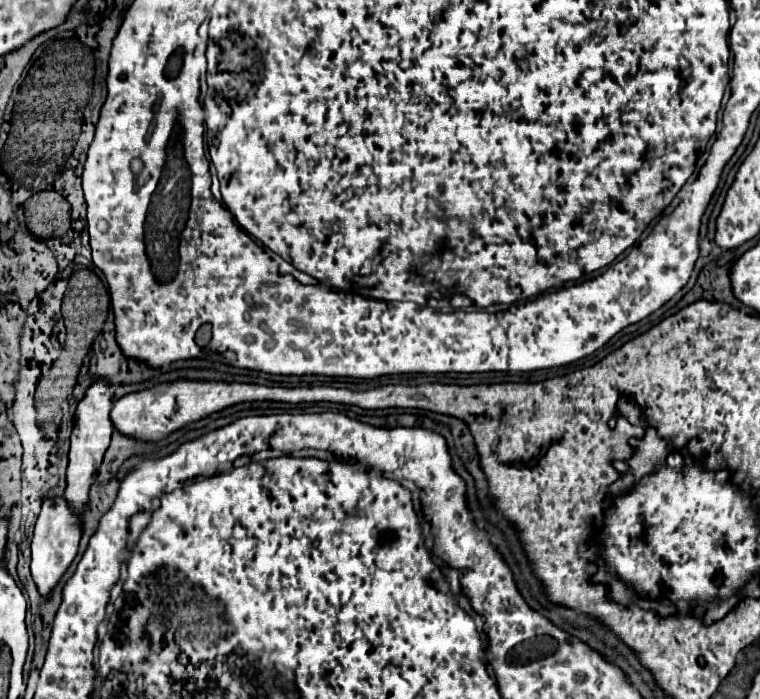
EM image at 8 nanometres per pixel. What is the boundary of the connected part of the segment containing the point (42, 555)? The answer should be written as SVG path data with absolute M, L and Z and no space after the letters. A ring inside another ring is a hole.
M53 498L45 500L41 514L35 524L35 534L31 540L31 576L33 582L41 594L41 598L49 598L61 576L67 572L71 562L77 556L79 548L79 538L81 538L81 528L79 528L79 518L69 510L67 502L63 498Z

